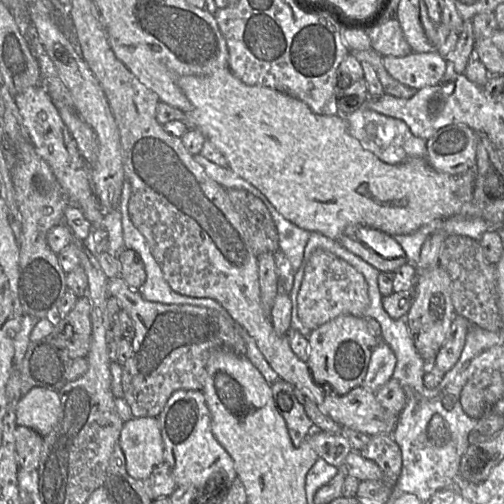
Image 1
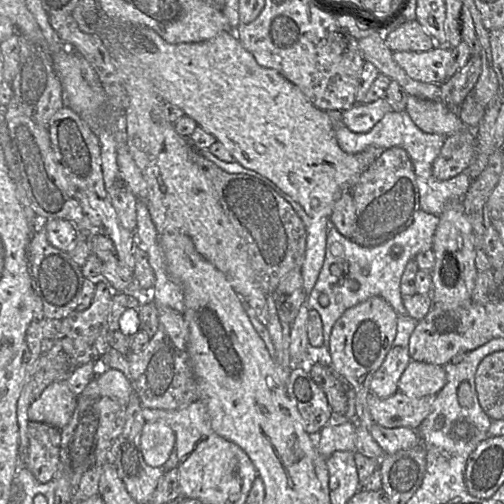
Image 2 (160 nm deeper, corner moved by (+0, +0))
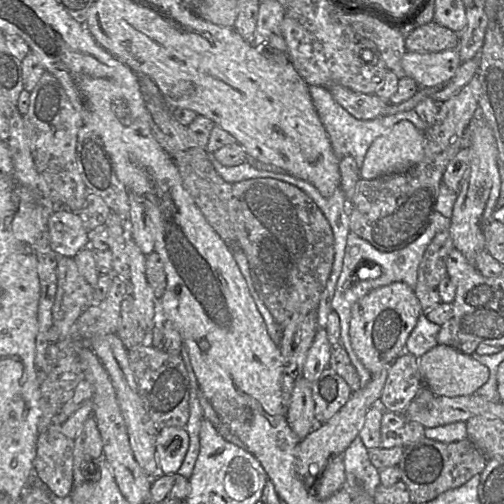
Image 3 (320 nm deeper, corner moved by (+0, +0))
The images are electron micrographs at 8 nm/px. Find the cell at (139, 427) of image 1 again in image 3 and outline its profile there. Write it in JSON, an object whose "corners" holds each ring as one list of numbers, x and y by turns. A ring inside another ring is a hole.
{"corners":[[167,427,159,431,156,457,160,474,178,474,189,447,185,428]]}

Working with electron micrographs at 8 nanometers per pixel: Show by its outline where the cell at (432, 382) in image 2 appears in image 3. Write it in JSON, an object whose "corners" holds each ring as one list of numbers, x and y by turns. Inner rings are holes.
{"corners":[[438,344,419,357,418,366,422,385,428,387,435,395,447,397,472,395,488,381,490,376,489,368,471,355,444,344]]}

